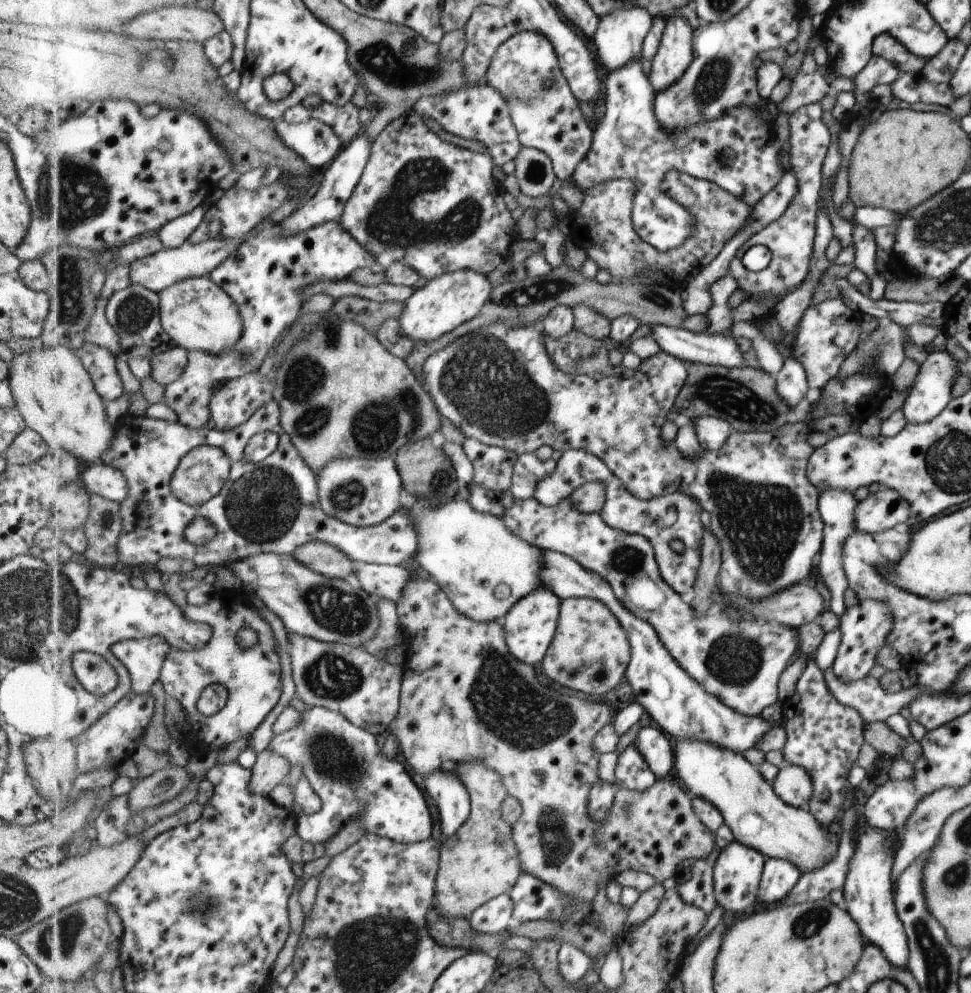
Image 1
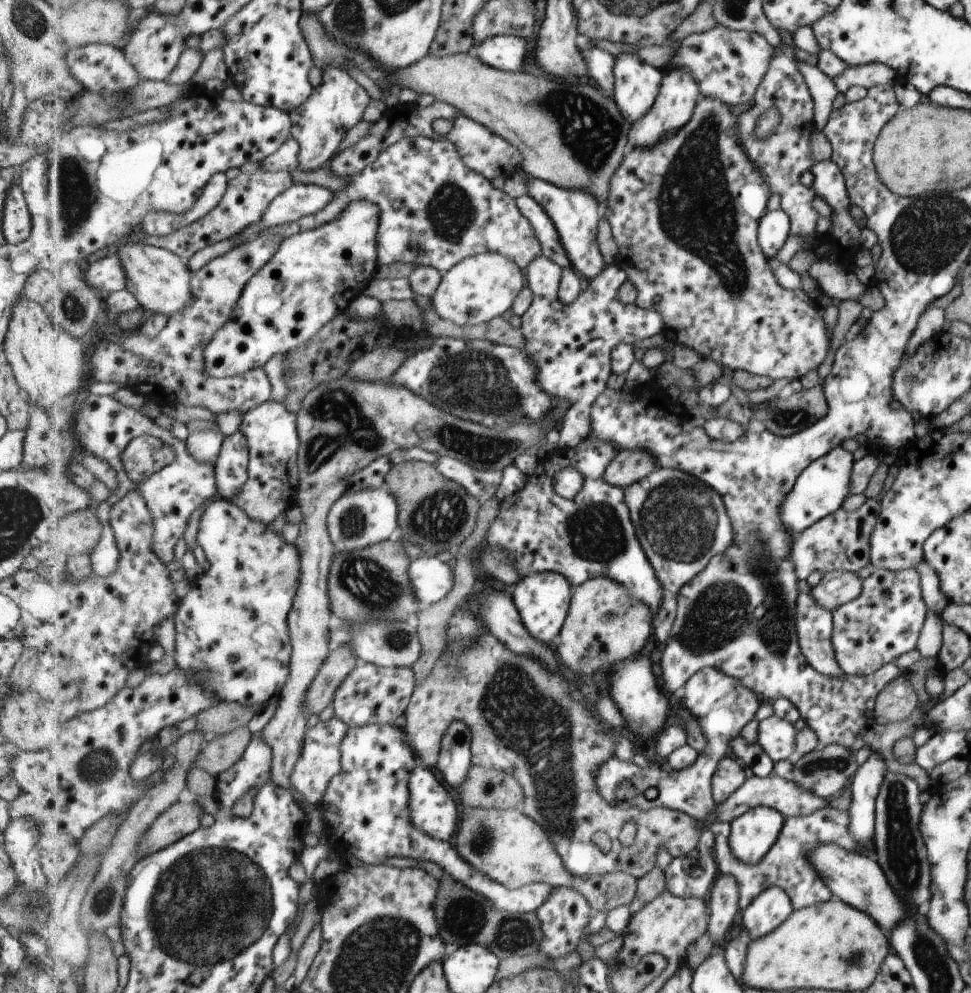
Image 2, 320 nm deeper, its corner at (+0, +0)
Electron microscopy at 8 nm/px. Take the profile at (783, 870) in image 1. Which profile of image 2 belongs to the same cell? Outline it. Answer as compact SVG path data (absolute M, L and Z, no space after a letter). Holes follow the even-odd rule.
M767 887L741 912L741 928L751 941L761 939L779 927L790 916L793 906L786 892L777 887Z

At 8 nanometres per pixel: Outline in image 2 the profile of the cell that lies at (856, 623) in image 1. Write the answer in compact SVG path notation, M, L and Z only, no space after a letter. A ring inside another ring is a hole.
M875 569L871 575L862 580L860 595L838 606L832 612L833 630L830 634L830 643L836 664L843 673L851 676L870 675L875 670L885 667L887 662L891 662L899 654L916 648L916 640L926 611L926 604L921 595L920 576L917 571L903 569L891 572Z

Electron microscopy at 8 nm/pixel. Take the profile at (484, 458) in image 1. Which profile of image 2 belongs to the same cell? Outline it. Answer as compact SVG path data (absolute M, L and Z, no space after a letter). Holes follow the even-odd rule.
M448 456L439 457L436 468L449 481L463 485L481 504L496 496L504 475L501 471L473 468L466 462Z

